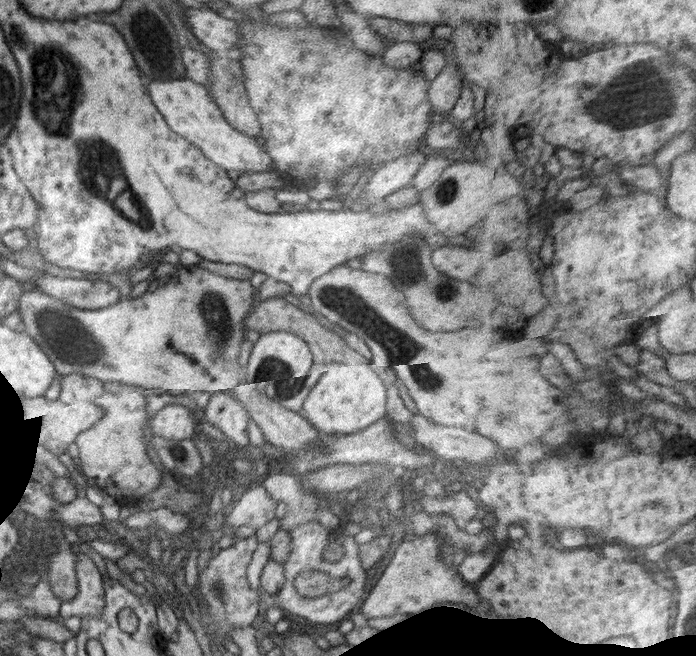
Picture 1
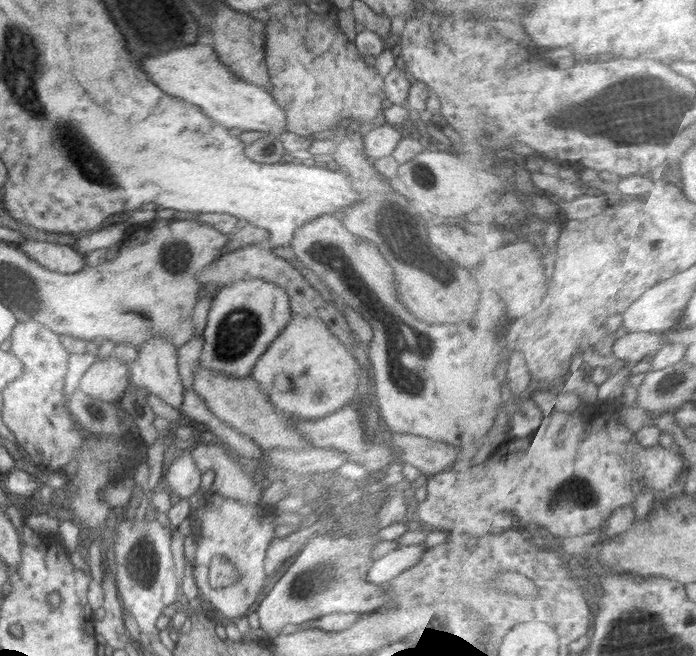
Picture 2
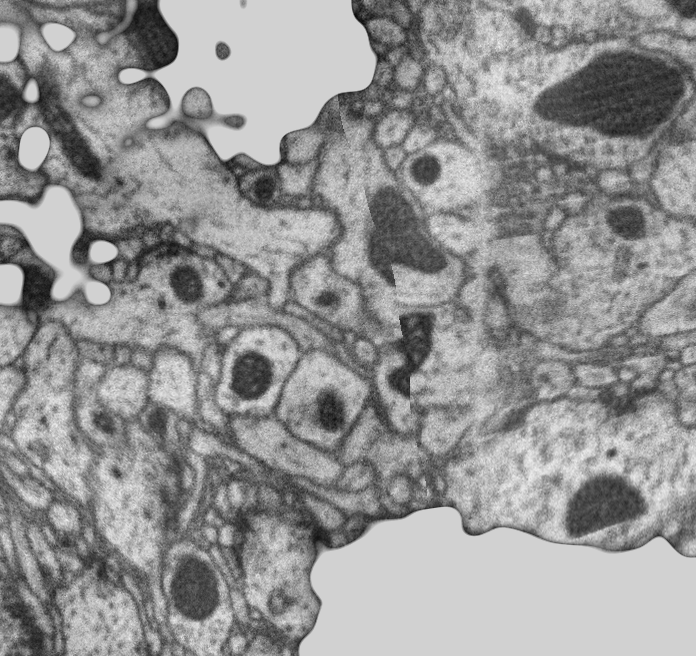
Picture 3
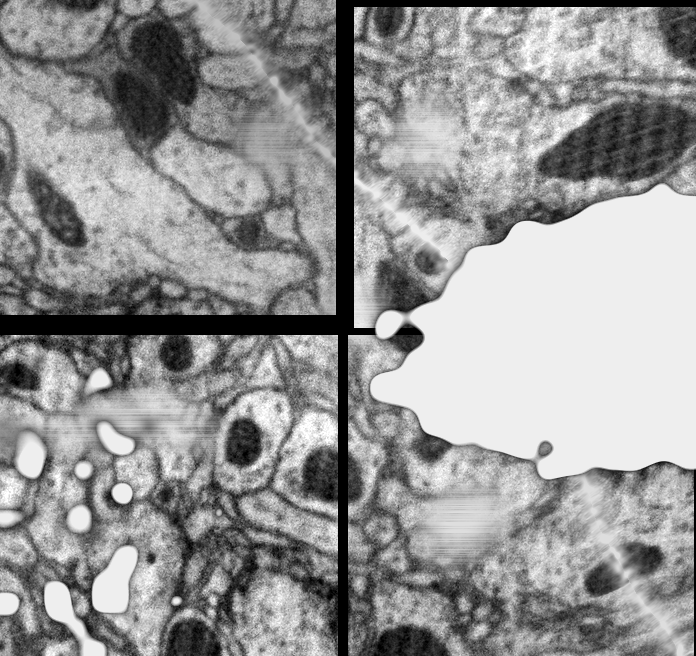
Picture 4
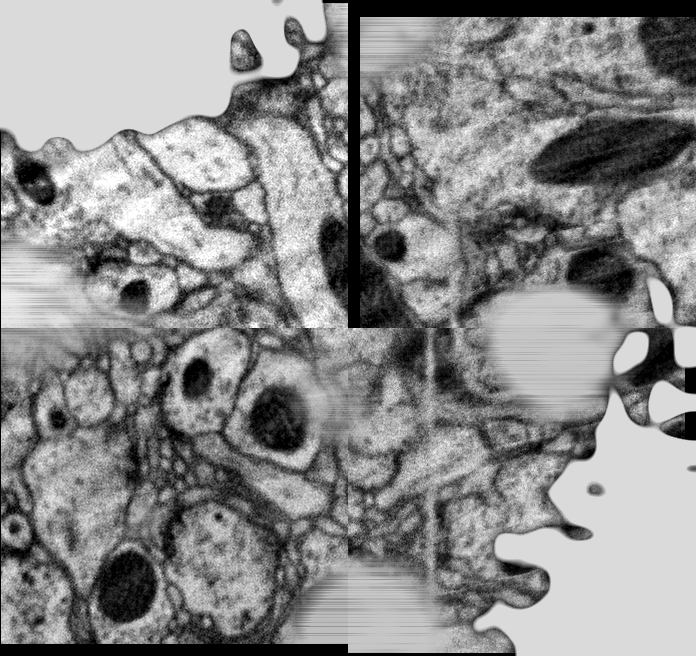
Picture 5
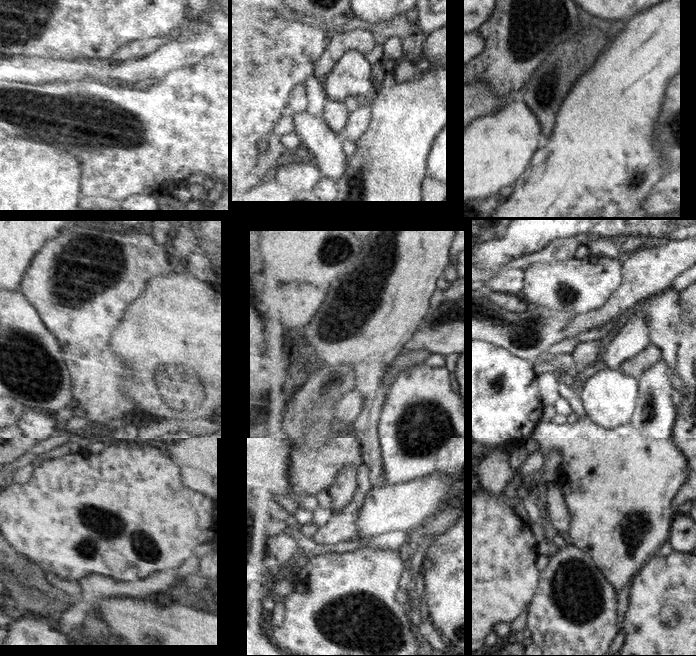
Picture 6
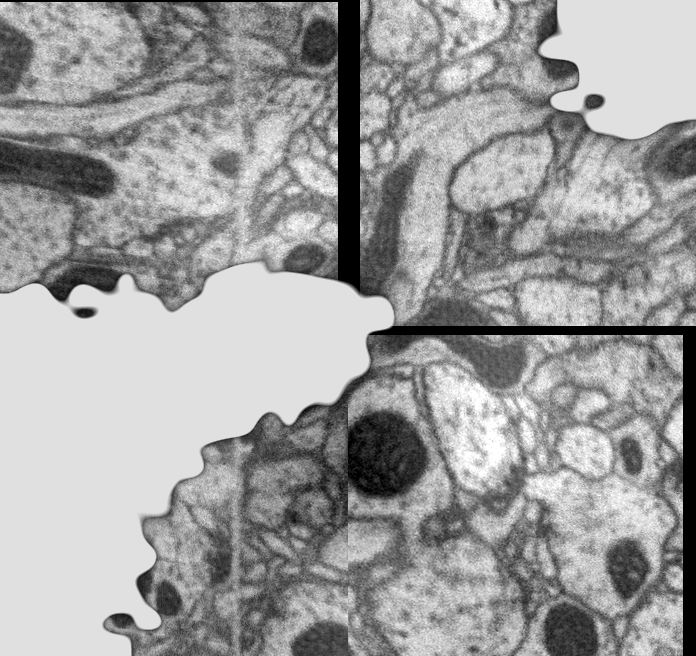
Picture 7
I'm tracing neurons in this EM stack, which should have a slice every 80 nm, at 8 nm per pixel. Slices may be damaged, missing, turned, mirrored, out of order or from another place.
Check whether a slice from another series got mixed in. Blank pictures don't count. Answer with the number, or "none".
none

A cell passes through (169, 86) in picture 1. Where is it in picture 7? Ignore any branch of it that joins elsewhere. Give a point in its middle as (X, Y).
(515, 167)

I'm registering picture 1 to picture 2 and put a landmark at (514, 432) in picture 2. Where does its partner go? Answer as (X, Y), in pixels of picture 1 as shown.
(581, 426)

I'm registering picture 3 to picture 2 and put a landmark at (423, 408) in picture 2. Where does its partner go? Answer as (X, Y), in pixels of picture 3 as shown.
(419, 382)

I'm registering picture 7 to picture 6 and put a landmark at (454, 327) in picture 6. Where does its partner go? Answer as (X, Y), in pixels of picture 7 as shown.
(423, 339)

